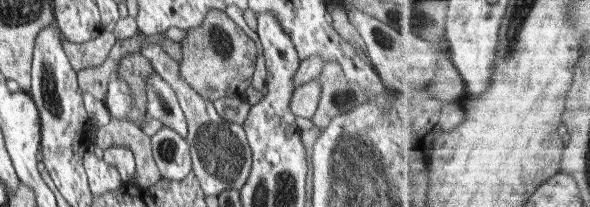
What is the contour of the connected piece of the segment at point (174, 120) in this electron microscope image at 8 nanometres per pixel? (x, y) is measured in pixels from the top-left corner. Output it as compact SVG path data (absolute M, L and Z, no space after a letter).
M153 72L146 81L146 114L174 129L186 139L188 125L174 89L157 73Z

